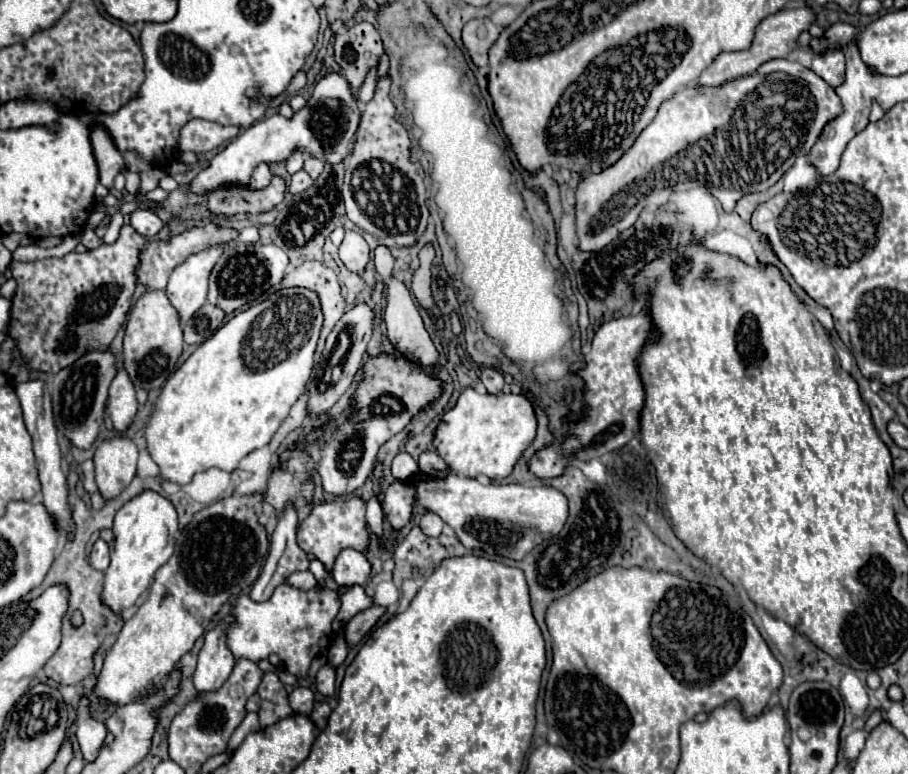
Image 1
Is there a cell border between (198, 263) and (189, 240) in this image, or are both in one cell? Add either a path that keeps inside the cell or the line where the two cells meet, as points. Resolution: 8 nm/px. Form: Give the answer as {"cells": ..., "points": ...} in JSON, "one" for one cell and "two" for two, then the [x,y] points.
{"cells":"two","points":[[164,290],[167,287],[173,270],[185,262],[189,256],[221,244]]}

